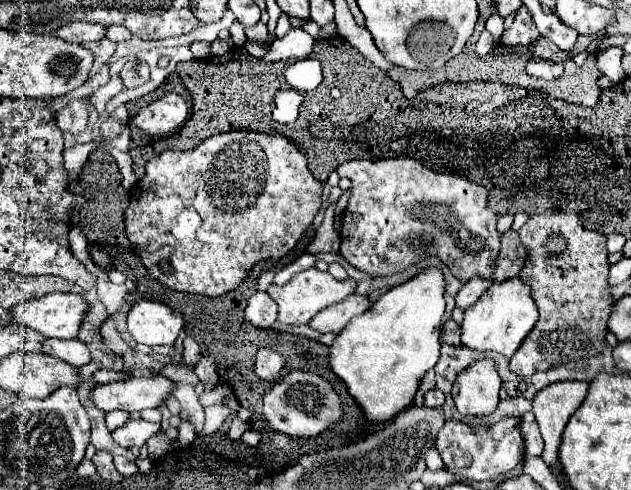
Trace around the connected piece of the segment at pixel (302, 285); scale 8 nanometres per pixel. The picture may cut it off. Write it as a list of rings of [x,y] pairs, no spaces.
[[[315,267],[293,275],[283,287],[277,287],[277,285],[269,285],[267,287],[267,295],[279,305],[279,317],[277,317],[277,321],[279,323],[287,323],[287,325],[309,323],[311,315],[315,315],[323,307],[329,307],[329,305],[345,299],[351,293],[355,293],[355,281],[353,279],[337,281],[329,273],[323,273],[323,271],[315,269]]]

